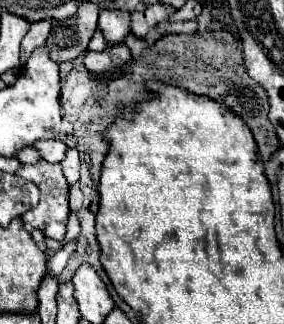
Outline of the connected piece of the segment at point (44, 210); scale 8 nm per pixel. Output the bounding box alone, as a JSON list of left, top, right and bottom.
[18,160,68,240]

